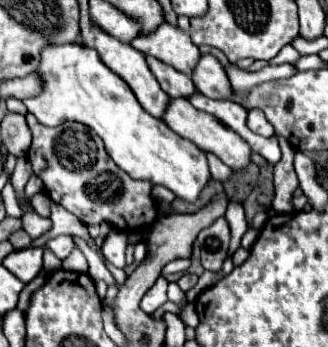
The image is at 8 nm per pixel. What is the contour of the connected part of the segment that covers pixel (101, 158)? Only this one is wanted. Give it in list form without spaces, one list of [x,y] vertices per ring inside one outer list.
[[[30,113],[26,115],[26,121],[34,137],[28,159],[52,201],[74,213],[84,225],[100,225],[102,221],[108,221],[120,231],[146,231],[152,227],[158,217],[152,197],[154,185],[150,181],[134,181],[122,173],[122,169],[110,161],[102,139],[92,129],[86,129],[82,123],[46,127]]]

